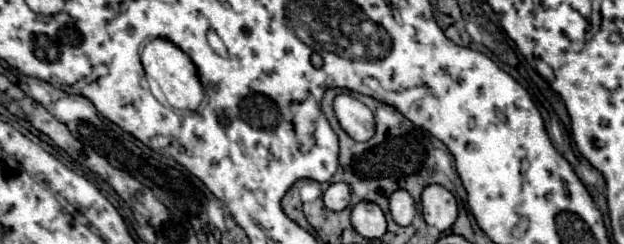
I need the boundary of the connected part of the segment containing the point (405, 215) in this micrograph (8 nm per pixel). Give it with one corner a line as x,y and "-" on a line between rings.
400,189
390,197
390,213
392,213
394,223
400,227
406,227
412,223
414,215
416,215
416,203
408,191

